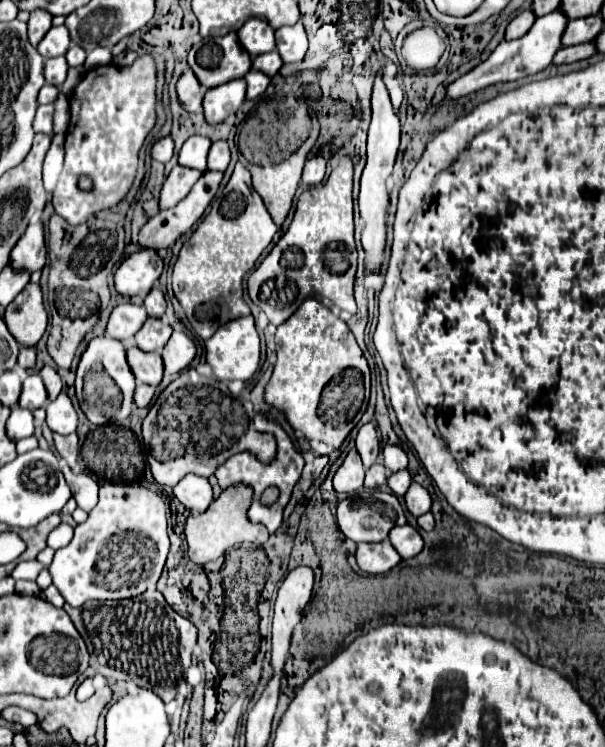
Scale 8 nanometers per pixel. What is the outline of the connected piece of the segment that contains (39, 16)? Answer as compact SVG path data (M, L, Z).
M34 10L28 20L28 42L38 46L38 42L50 28L52 28L52 16L46 10Z

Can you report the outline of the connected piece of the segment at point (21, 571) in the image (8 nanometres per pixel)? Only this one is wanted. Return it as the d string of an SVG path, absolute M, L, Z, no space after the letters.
M28 560L28 562L20 562L14 572L10 574L14 580L36 580L36 576L40 574L40 570L44 568L44 564L40 564L38 560Z

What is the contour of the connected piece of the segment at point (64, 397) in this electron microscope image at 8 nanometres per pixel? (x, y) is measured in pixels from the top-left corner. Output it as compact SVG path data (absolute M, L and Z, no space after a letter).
M60 392L60 396L46 408L46 424L52 432L58 432L62 436L76 432L78 414L66 392Z

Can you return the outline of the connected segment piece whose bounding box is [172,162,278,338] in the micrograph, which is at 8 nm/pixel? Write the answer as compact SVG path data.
M238 162L226 188L214 200L212 210L182 244L172 270L174 294L200 338L210 338L218 326L250 314L250 308L242 298L242 278L254 268L276 230L262 198L252 188L250 172Z

